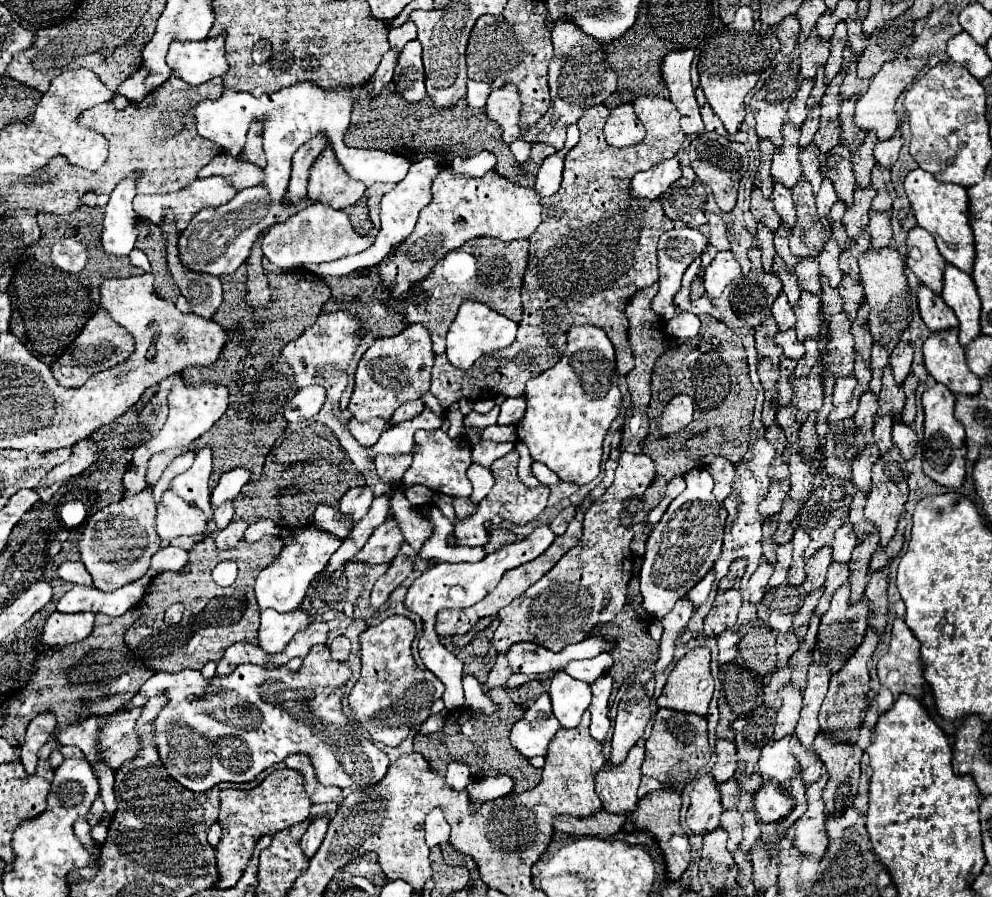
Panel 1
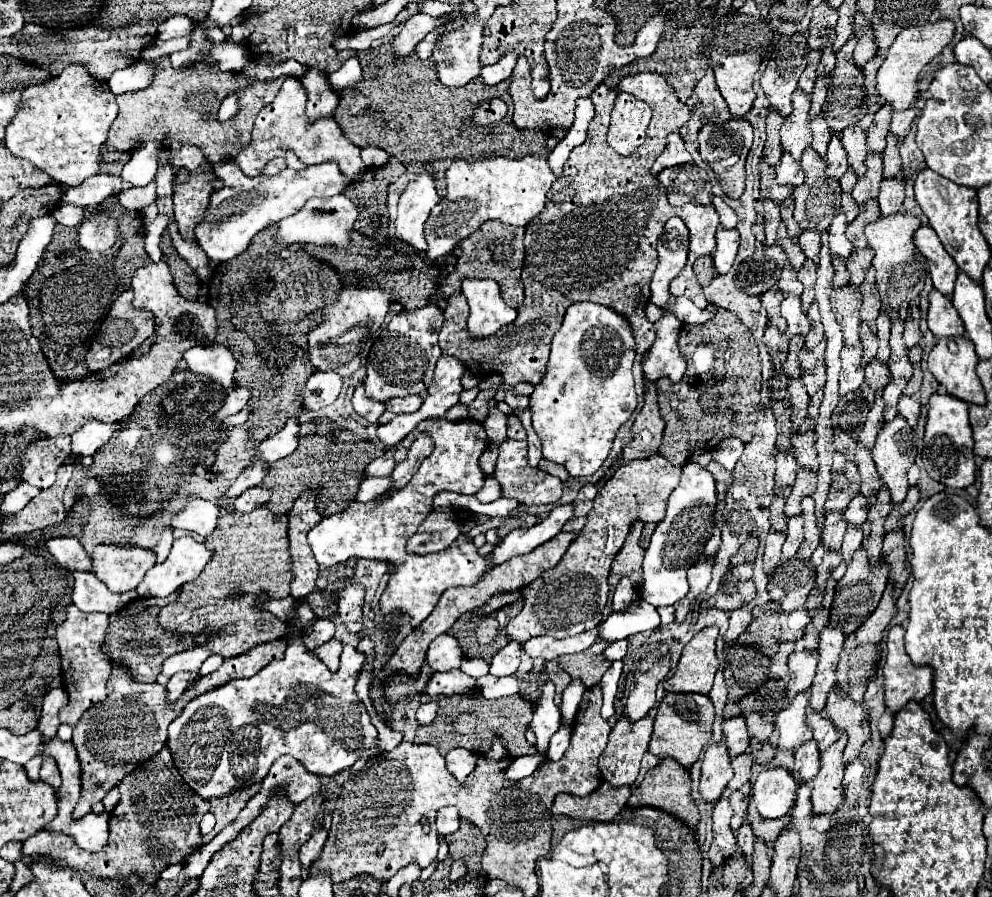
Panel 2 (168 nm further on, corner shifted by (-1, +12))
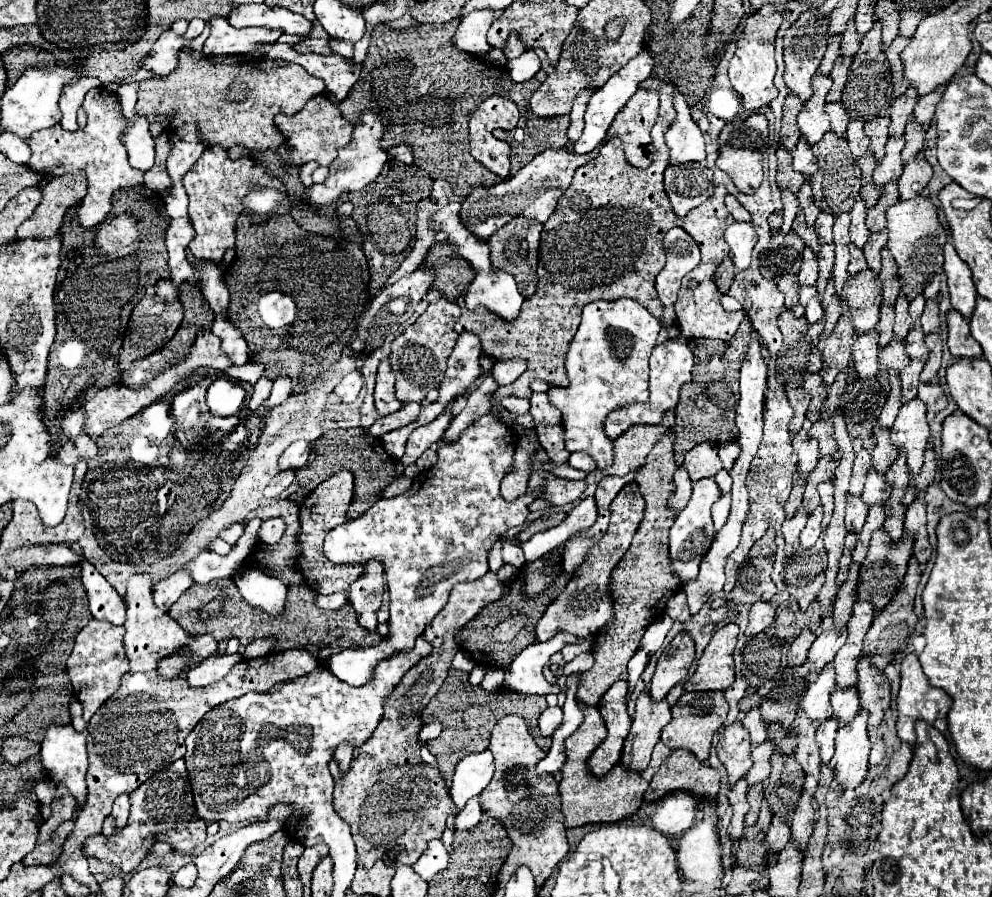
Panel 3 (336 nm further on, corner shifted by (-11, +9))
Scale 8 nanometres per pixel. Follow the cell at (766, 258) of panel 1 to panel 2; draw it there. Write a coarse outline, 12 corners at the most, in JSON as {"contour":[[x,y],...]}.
{"contour":[[765,200],[763,226],[767,246],[775,244],[775,234],[781,224],[779,206]]}

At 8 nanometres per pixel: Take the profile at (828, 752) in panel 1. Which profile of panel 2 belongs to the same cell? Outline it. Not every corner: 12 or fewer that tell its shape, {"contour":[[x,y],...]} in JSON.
{"contour":[[831,690],[825,716],[847,734],[843,760],[855,760],[869,740],[867,710]]}

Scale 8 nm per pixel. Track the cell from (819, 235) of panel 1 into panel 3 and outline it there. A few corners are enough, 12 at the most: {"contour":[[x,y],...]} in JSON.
{"contour":[[827,131],[813,147],[815,205],[851,211],[861,169],[847,139]]}

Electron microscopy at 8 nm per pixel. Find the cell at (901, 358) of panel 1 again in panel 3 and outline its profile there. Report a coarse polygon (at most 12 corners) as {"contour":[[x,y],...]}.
{"contour":[[927,300],[921,315],[923,333],[939,331],[939,307]]}

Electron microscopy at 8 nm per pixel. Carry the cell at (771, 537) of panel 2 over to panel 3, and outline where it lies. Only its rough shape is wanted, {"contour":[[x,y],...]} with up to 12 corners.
{"contour":[[801,507],[783,523],[785,553],[799,549],[799,533],[809,513]]}

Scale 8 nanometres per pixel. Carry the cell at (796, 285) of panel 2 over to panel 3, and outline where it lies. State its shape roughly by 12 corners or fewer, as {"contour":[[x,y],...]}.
{"contour":[[803,251],[799,285],[815,285],[819,271],[817,255]]}

